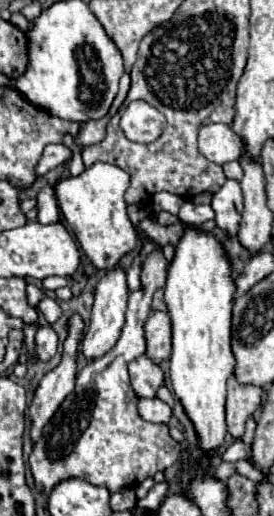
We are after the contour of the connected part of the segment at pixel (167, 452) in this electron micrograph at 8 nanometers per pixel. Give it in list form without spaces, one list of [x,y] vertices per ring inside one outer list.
[[[155,247],[143,263],[141,269],[141,289],[131,291],[129,295],[129,307],[127,307],[127,323],[121,331],[121,337],[117,341],[117,345],[103,357],[91,361],[79,375],[77,375],[77,383],[75,383],[75,391],[61,403],[61,407],[57,409],[57,413],[53,415],[53,419],[49,421],[49,425],[43,431],[43,437],[33,445],[33,453],[29,455],[29,467],[35,479],[35,485],[41,493],[49,493],[61,479],[69,479],[69,477],[79,477],[85,479],[97,487],[107,487],[109,491],[117,491],[121,487],[137,487],[137,483],[141,483],[145,477],[153,477],[157,471],[165,471],[167,467],[171,467],[173,463],[179,461],[181,455],[181,443],[177,443],[171,435],[167,425],[155,425],[149,421],[143,421],[139,411],[137,411],[137,403],[139,397],[133,391],[131,383],[129,383],[129,373],[127,373],[127,365],[137,359],[139,355],[145,353],[147,349],[147,341],[145,341],[145,321],[151,313],[151,299],[153,293],[161,287],[165,287],[165,277],[167,277],[167,259],[163,255],[161,247]]]

